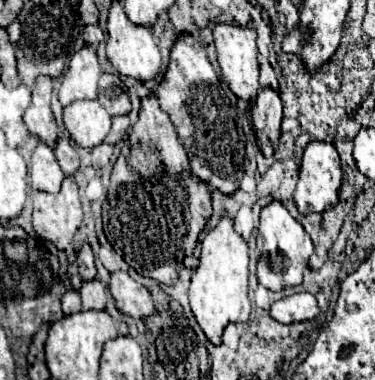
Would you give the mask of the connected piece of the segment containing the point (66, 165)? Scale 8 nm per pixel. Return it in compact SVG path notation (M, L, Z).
M60 137L56 147L54 147L54 153L56 153L56 159L58 159L62 171L66 173L66 177L72 177L78 171L78 167L80 167L80 159L78 159L74 147L70 145L70 141Z

